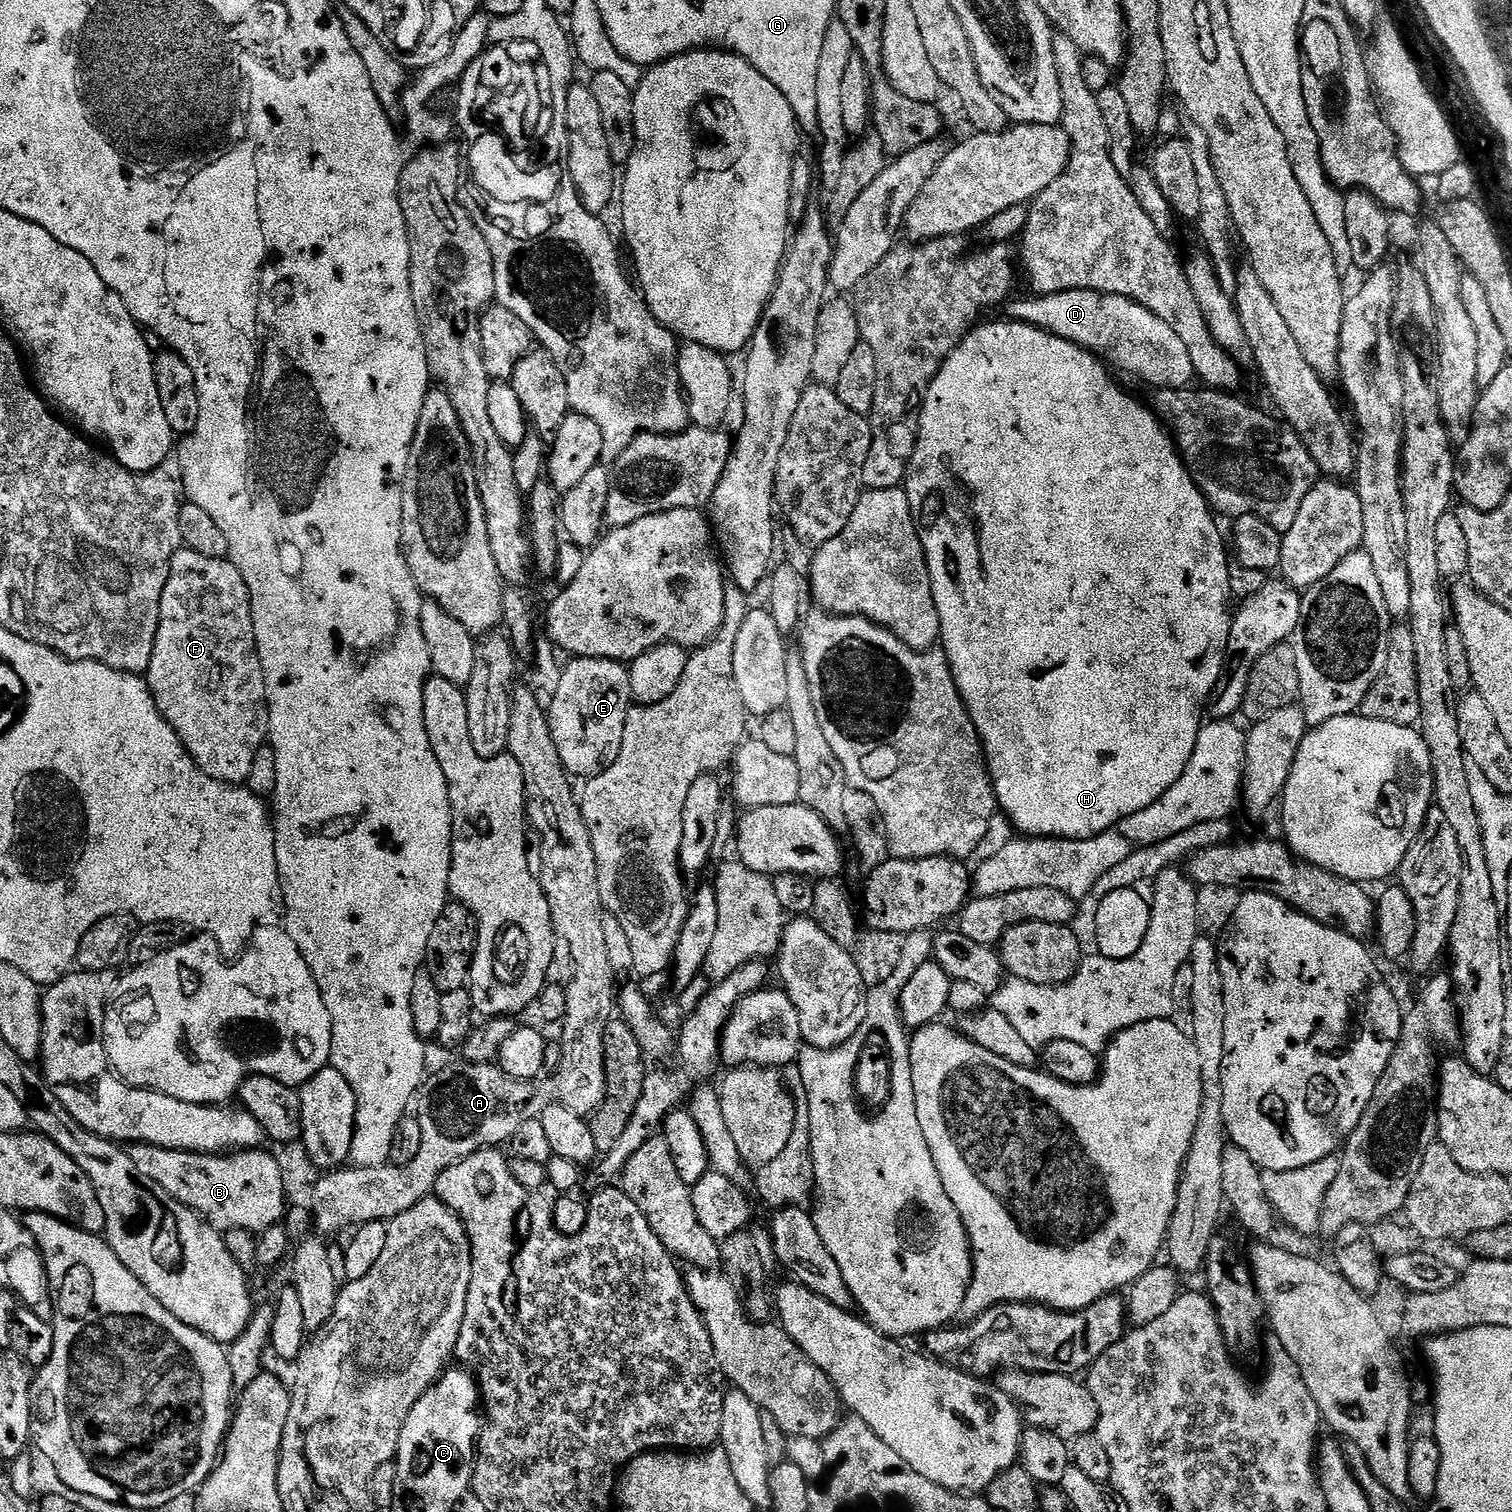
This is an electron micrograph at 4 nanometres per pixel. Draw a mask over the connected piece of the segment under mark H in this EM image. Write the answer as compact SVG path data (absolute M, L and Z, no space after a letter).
M981 323L973 328L961 340L958 347L948 355L946 362L930 382L928 393L924 395L924 402L918 409L916 449L912 455L912 462L908 466L908 479L904 481L902 487L910 502L910 510L920 535L924 556L928 559L934 606L938 610L940 619L940 644L950 662L950 670L954 674L954 682L958 686L962 702L984 744L984 754L988 757L988 770L992 774L992 783L996 790L999 807L1011 820L1015 831L1025 837L1056 836L1060 840L1084 840L1103 832L1113 831L1121 820L1130 818L1130 814L1138 814L1138 810L1146 810L1146 806L1158 802L1158 798L1162 798L1162 794L1166 794L1166 790L1170 790L1170 786L1174 786L1174 782L1182 778L1194 754L1194 746L1198 742L1198 734L1206 716L1209 696L1223 672L1224 656L1227 653L1228 640L1231 638L1234 597L1230 590L1230 574L1228 573L1230 552L1226 547L1225 533L1224 536L1220 533L1220 528L1216 525L1217 517L1208 499L1200 492L1200 487L1188 473L1188 466L1183 456L1180 455L1180 449L1176 447L1176 442L1172 439L1169 429L1165 427L1155 411L1147 403L1139 404L1130 393L1123 392L1116 385L1115 378L1111 376L1113 373L1109 365L1101 357L1095 356L1093 352L1087 352L1083 346L1075 344L1074 341L1068 341L1066 338L1055 336L1046 329L1036 328L1032 324L1003 323Z

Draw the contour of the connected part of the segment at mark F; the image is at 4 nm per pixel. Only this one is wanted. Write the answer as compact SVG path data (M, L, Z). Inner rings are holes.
M185 546L174 554L174 558L170 562L170 578L166 582L166 590L162 590L158 634L154 638L154 654L150 658L146 679L158 710L164 715L166 722L170 722L170 726L174 726L178 738L184 743L197 766L206 774L210 774L210 778L223 784L247 785L250 770L254 767L254 758L258 758L258 750L262 750L268 744L268 687L254 638L252 596L248 592L242 574L232 565L231 560L210 558Z

